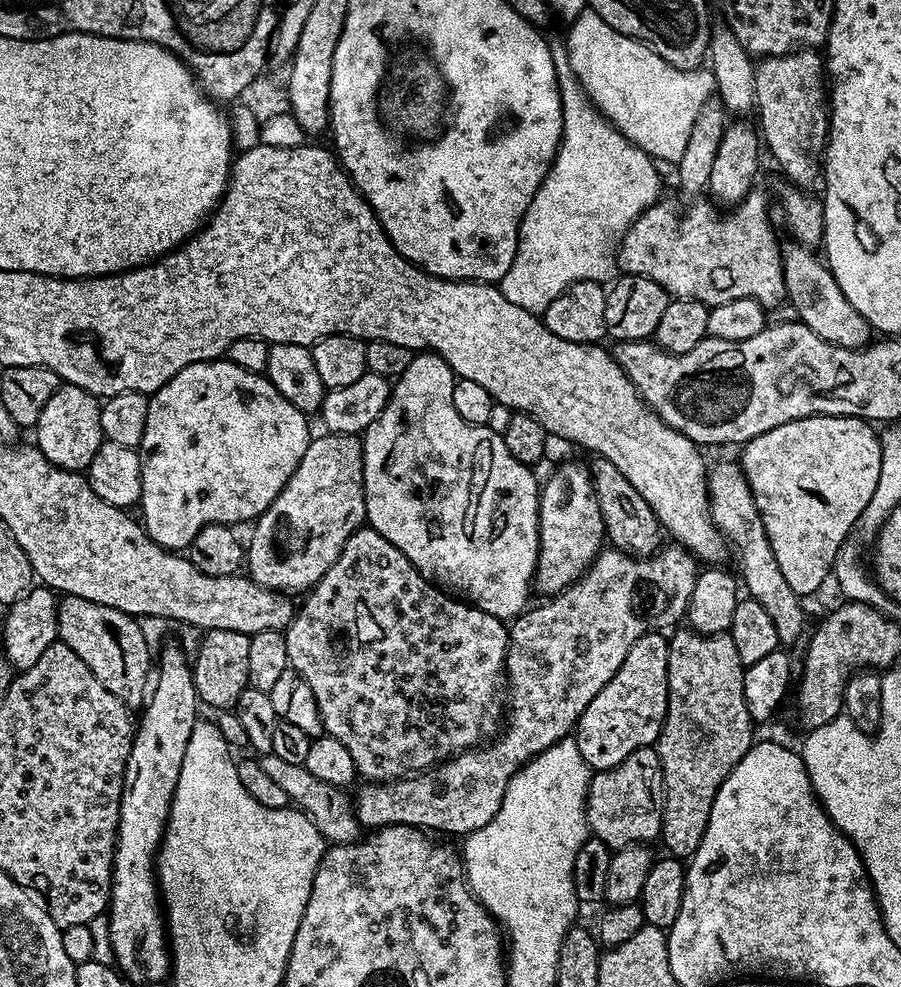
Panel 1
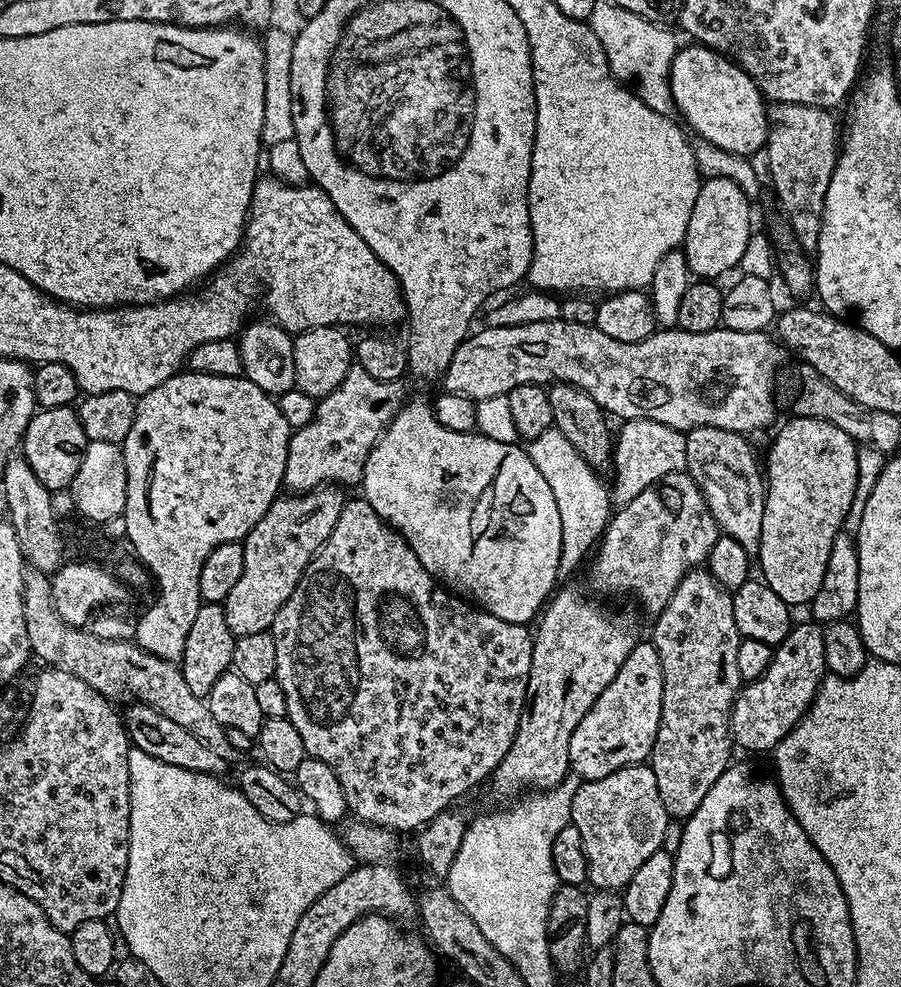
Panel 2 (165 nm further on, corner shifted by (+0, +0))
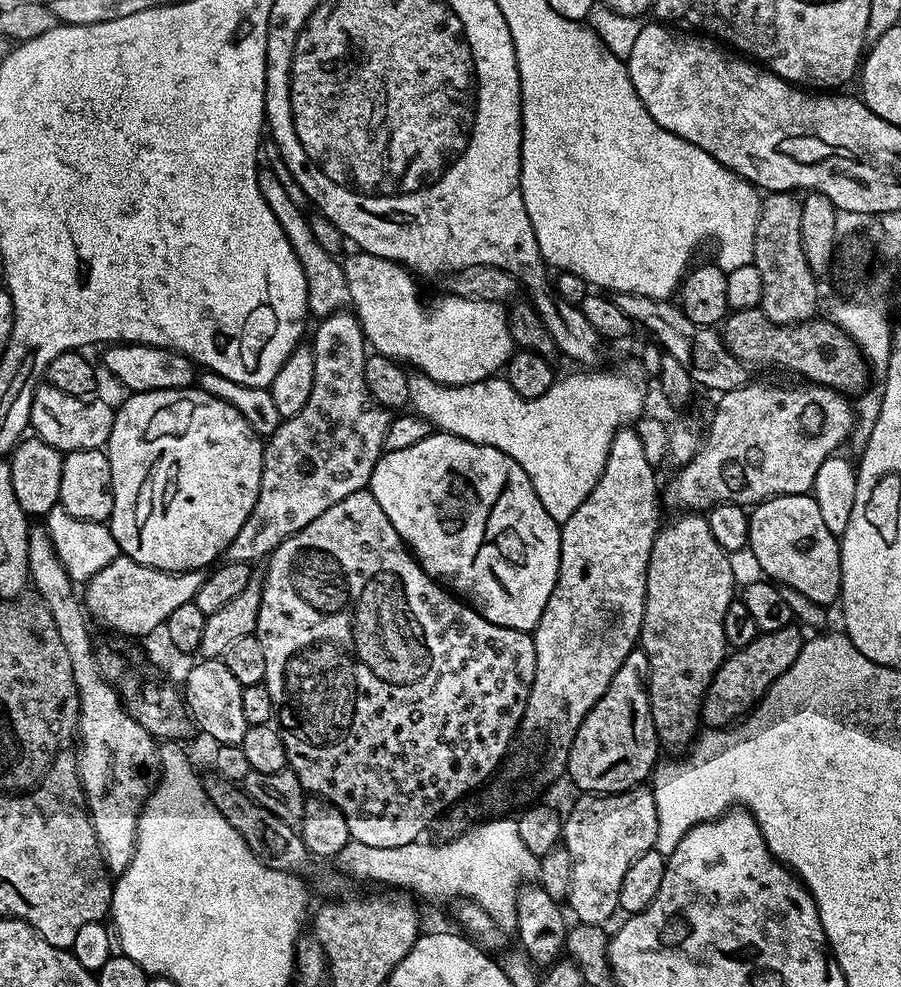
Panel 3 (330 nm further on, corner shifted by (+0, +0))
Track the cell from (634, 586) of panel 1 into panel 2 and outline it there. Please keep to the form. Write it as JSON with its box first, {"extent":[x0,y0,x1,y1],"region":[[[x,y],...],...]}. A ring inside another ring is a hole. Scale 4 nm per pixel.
{"extent":[592,471,718,618],"region":[[[687,471],[666,474],[656,484],[651,485],[648,489],[643,490],[642,494],[638,494],[636,498],[628,506],[613,511],[607,528],[604,529],[603,536],[598,541],[598,547],[595,549],[594,557],[596,561],[592,564],[592,580],[600,588],[605,588],[608,592],[625,592],[628,596],[637,596],[638,599],[644,603],[644,608],[649,612],[652,618],[660,615],[660,611],[666,606],[666,602],[670,602],[670,598],[674,594],[674,590],[678,590],[678,582],[682,582],[682,578],[691,572],[694,568],[699,568],[707,561],[710,550],[714,546],[718,535],[716,520],[710,514],[710,510],[706,506],[704,496],[700,492],[700,487],[693,482],[692,477],[688,475]]]}

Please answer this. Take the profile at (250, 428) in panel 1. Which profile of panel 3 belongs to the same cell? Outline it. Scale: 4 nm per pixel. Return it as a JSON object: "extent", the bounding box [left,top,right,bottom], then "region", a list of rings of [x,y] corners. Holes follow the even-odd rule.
{"extent":[106,386,265,572],"region":[[[198,386],[134,392],[127,398],[129,400],[121,408],[115,409],[114,426],[110,430],[110,438],[106,445],[112,479],[110,527],[120,551],[134,562],[163,572],[198,572],[211,569],[227,553],[230,542],[238,538],[238,530],[246,526],[246,518],[250,518],[250,510],[254,510],[254,502],[258,502],[265,441],[257,432],[250,430],[250,422],[246,422],[246,418],[242,418],[242,414],[238,414],[238,410],[230,406],[230,402],[222,402],[222,398],[214,398],[214,394],[206,394]]]}

